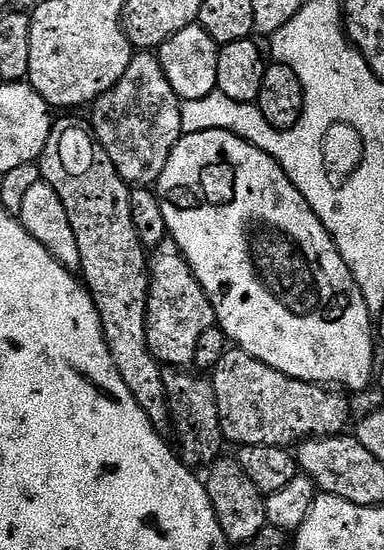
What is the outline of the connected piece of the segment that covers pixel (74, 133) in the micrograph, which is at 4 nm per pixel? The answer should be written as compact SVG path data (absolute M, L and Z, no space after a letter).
M63 118L60 122L58 119L51 127L51 135L37 163L42 181L50 184L53 192L61 196L65 212L69 212L69 224L73 224L73 236L77 236L77 248L81 252L81 278L95 301L103 325L103 335L113 356L113 364L117 364L117 372L121 372L125 388L133 392L137 404L143 409L145 416L149 416L153 428L157 428L159 434L167 436L173 430L171 406L167 403L165 392L164 367L147 343L147 293L151 287L149 254L143 249L137 236L137 228L133 228L132 187L119 175L117 168L113 168L113 160L109 160L103 145L95 141L88 123L84 119L83 122L79 118Z

